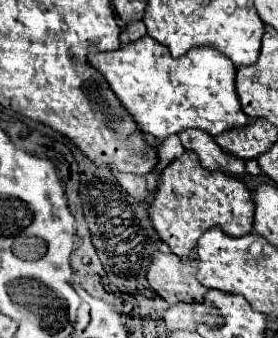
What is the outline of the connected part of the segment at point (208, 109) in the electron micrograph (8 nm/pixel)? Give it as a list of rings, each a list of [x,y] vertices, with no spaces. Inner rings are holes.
[[[145,34],[141,40],[125,44],[113,52],[91,52],[89,64],[105,76],[113,94],[121,100],[123,108],[127,108],[137,126],[159,140],[165,140],[171,134],[179,134],[185,128],[201,128],[211,136],[217,136],[229,128],[245,126],[249,122],[249,116],[243,112],[235,92],[235,64],[211,46],[197,46],[183,58],[173,60],[163,44]]]

